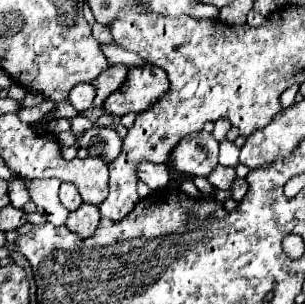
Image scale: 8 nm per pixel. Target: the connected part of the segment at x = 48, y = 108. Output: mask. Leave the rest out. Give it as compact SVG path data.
M44 101L44 103L38 105L38 107L30 107L30 109L22 109L22 111L18 111L18 117L20 117L24 123L34 125L34 123L40 123L40 121L50 119L52 113L54 113L54 107L56 107L56 103L52 103L52 101Z

